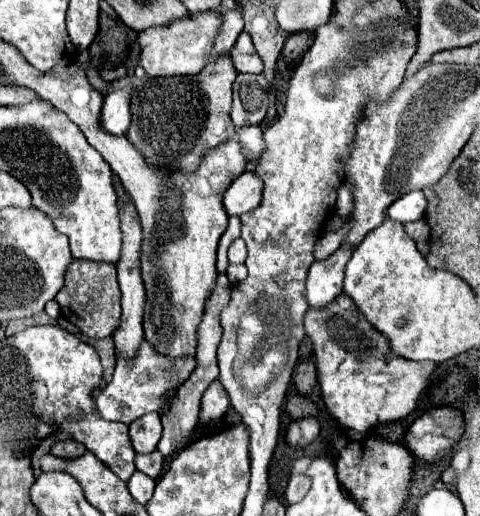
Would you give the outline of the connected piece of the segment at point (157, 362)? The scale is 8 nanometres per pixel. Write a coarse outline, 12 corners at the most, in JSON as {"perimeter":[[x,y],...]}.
{"perimeter":[[144,340],[134,360],[118,358],[96,396],[106,420],[130,424],[156,412],[196,360],[160,356]]}

